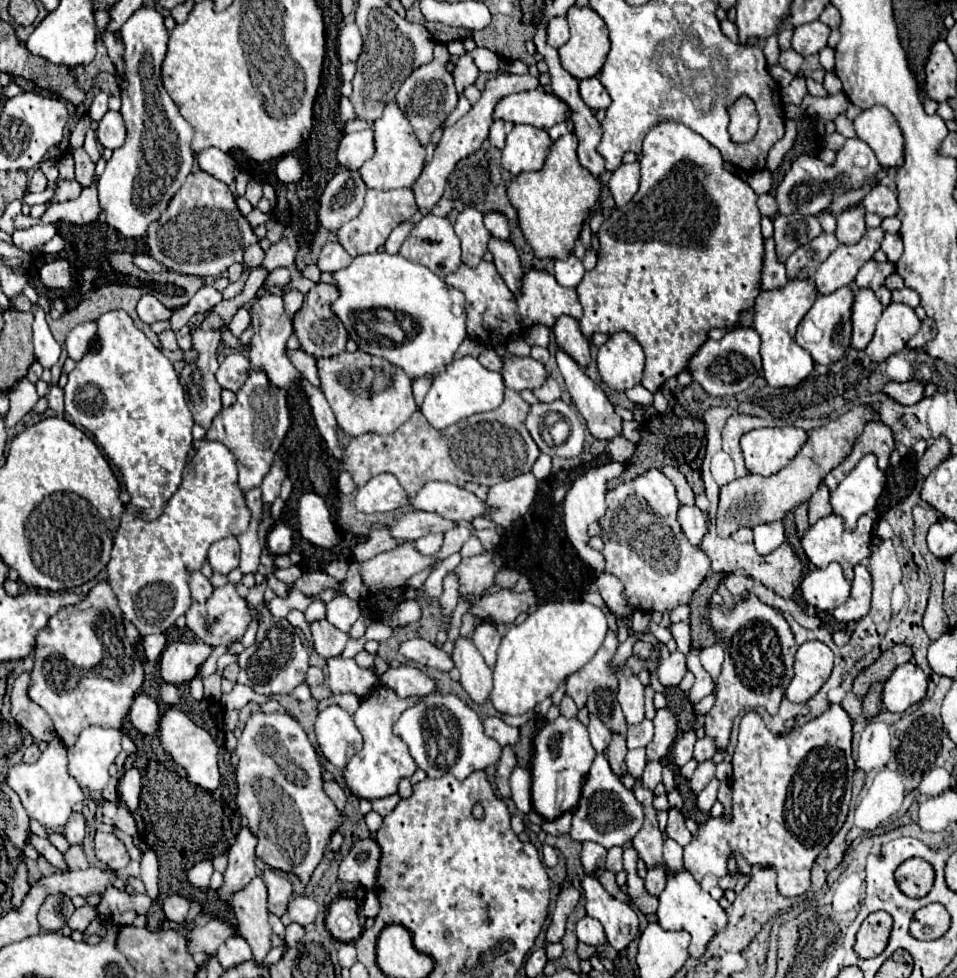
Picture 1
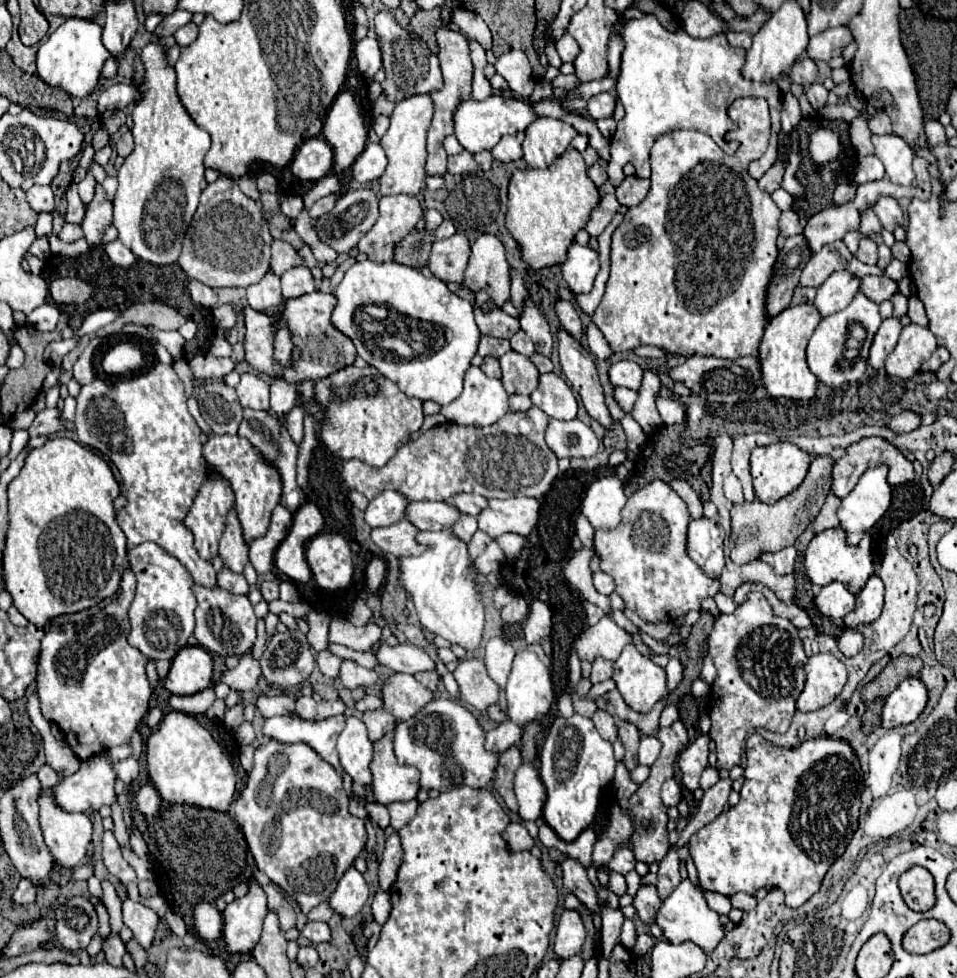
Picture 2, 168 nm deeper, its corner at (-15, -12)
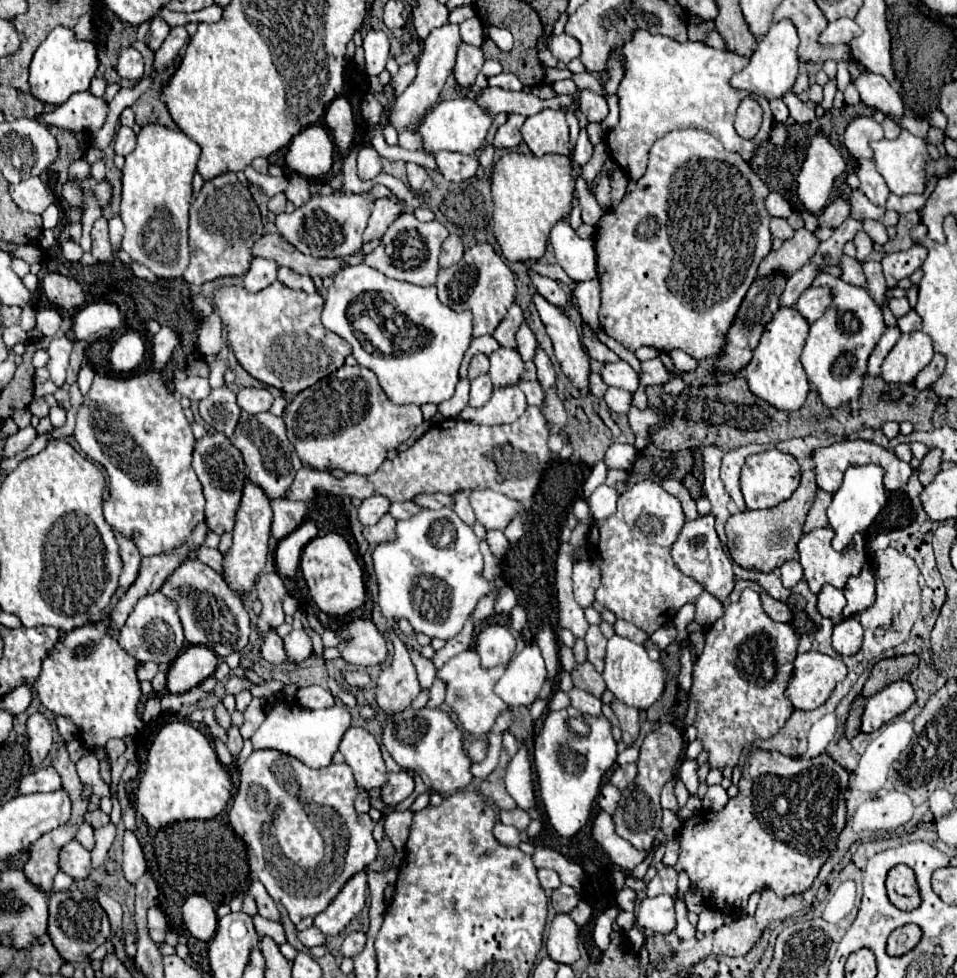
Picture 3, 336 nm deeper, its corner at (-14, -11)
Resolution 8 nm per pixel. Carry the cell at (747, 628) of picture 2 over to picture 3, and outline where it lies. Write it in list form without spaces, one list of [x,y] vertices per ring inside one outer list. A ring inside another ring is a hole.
[[[744,590],[740,602],[726,604],[724,616],[708,628],[704,652],[696,660],[696,668],[692,674],[692,694],[698,702],[698,714],[694,724],[698,728],[698,738],[710,752],[710,768],[722,770],[724,766],[736,766],[746,744],[752,744],[758,738],[770,738],[786,724],[794,706],[784,696],[784,690],[792,678],[792,662],[796,658],[796,648],[798,636],[794,628],[790,624],[774,622],[762,610],[760,594],[754,590]]]

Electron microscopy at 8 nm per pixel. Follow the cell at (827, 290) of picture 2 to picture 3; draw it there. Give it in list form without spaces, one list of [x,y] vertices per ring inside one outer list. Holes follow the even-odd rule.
[[[808,288],[796,302],[796,310],[812,324],[816,322],[824,312],[826,306],[830,306],[830,288]]]

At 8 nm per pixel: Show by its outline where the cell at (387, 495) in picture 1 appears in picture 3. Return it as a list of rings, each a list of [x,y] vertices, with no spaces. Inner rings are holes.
[[[376,494],[376,496],[362,500],[362,506],[358,508],[358,518],[364,526],[370,526],[370,524],[378,522],[388,510],[390,510],[390,500],[386,496]]]

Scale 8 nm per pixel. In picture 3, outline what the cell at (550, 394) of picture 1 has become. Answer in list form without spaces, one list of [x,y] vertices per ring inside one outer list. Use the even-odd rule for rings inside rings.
[[[528,380],[528,382],[520,382],[518,388],[526,394],[526,400],[530,406],[544,406],[546,404],[546,392],[542,390],[538,380]]]

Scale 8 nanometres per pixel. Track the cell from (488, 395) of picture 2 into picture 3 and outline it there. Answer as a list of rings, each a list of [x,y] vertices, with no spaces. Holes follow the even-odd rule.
[[[478,376],[472,380],[472,386],[470,386],[470,406],[472,408],[480,408],[484,406],[490,396],[494,392],[494,384],[490,382],[490,376]]]

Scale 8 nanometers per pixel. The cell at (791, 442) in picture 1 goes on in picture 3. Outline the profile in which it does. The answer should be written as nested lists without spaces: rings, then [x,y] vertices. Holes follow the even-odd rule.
[[[776,448],[758,452],[758,454],[752,454],[750,458],[746,458],[746,464],[740,474],[742,494],[744,494],[746,506],[750,510],[772,508],[772,506],[780,504],[782,500],[788,500],[792,496],[792,492],[798,488],[798,482],[800,482],[800,466],[798,466],[796,458],[792,454],[780,452]]]

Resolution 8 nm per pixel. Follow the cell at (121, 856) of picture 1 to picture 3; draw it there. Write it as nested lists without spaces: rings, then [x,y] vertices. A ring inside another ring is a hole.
[[[96,808],[96,810],[88,812],[88,814],[84,816],[84,820],[86,820],[86,822],[92,826],[92,828],[102,828],[102,826],[106,826],[106,824],[110,822],[108,814],[104,814],[100,808]]]

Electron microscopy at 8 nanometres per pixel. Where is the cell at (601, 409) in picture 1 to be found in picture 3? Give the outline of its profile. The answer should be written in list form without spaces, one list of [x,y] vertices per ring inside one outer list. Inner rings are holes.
[[[534,294],[534,304],[540,312],[546,332],[552,338],[554,354],[562,366],[562,372],[582,394],[588,394],[590,392],[590,356],[586,354],[586,348],[582,344],[582,338],[576,326],[568,320],[568,316],[560,308],[546,302],[540,294]]]

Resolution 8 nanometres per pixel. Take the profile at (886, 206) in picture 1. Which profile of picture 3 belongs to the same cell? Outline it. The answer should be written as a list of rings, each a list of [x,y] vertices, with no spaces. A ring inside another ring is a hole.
[[[858,160],[856,174],[860,178],[860,188],[864,190],[864,194],[876,206],[884,206],[886,200],[888,200],[888,196],[890,196],[890,190],[886,186],[884,178],[878,174],[878,170],[874,166],[874,160]]]

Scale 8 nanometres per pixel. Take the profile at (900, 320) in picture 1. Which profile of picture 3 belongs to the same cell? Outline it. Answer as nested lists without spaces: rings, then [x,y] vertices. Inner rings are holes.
[[[922,330],[902,334],[882,364],[882,378],[886,382],[914,382],[916,374],[932,360],[934,350],[930,336]]]

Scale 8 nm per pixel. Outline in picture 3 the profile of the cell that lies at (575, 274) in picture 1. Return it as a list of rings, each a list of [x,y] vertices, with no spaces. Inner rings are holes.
[[[566,220],[558,222],[550,232],[550,246],[562,270],[576,282],[598,276],[598,260],[594,240],[582,240]]]

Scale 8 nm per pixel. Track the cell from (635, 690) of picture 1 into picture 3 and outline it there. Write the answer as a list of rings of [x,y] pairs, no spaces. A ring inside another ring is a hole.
[[[612,636],[608,640],[608,650],[606,650],[606,668],[602,672],[608,690],[616,696],[616,700],[624,702],[626,706],[638,708],[638,710],[648,710],[664,692],[666,688],[666,668],[658,660],[650,660],[644,646],[634,644],[628,638],[622,636]]]

